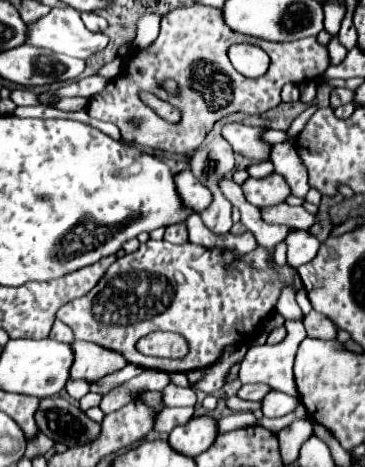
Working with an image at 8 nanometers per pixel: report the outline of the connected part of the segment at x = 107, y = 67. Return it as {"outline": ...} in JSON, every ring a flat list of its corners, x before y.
{"outline":[[116,57,113,61,105,64,98,72,98,75,108,80,114,78,121,72,125,58]]}

